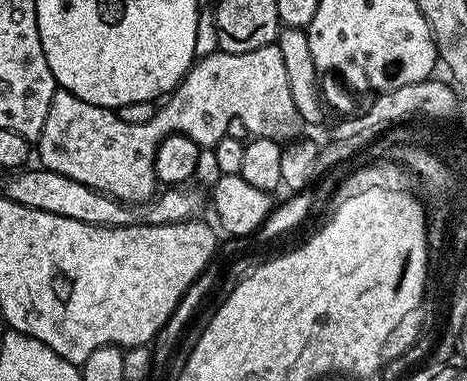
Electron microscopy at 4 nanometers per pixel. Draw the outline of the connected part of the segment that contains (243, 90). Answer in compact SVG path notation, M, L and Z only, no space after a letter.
M278 42L253 49L249 53L217 50L200 58L162 106L156 110L153 118L145 121L145 125L129 125L121 121L119 114L112 108L89 105L89 101L81 101L81 97L57 89L53 93L53 101L49 101L49 117L45 117L45 125L37 140L37 159L39 155L43 162L40 164L46 170L73 177L73 181L81 181L81 185L89 185L89 189L97 189L128 205L142 205L157 194L155 151L167 135L184 135L199 144L200 148L211 149L227 134L229 121L234 119L245 121L248 133L261 139L298 140L301 135L299 130L305 127L303 118L293 105L293 96L289 93L288 74L285 73L285 61L281 58Z

